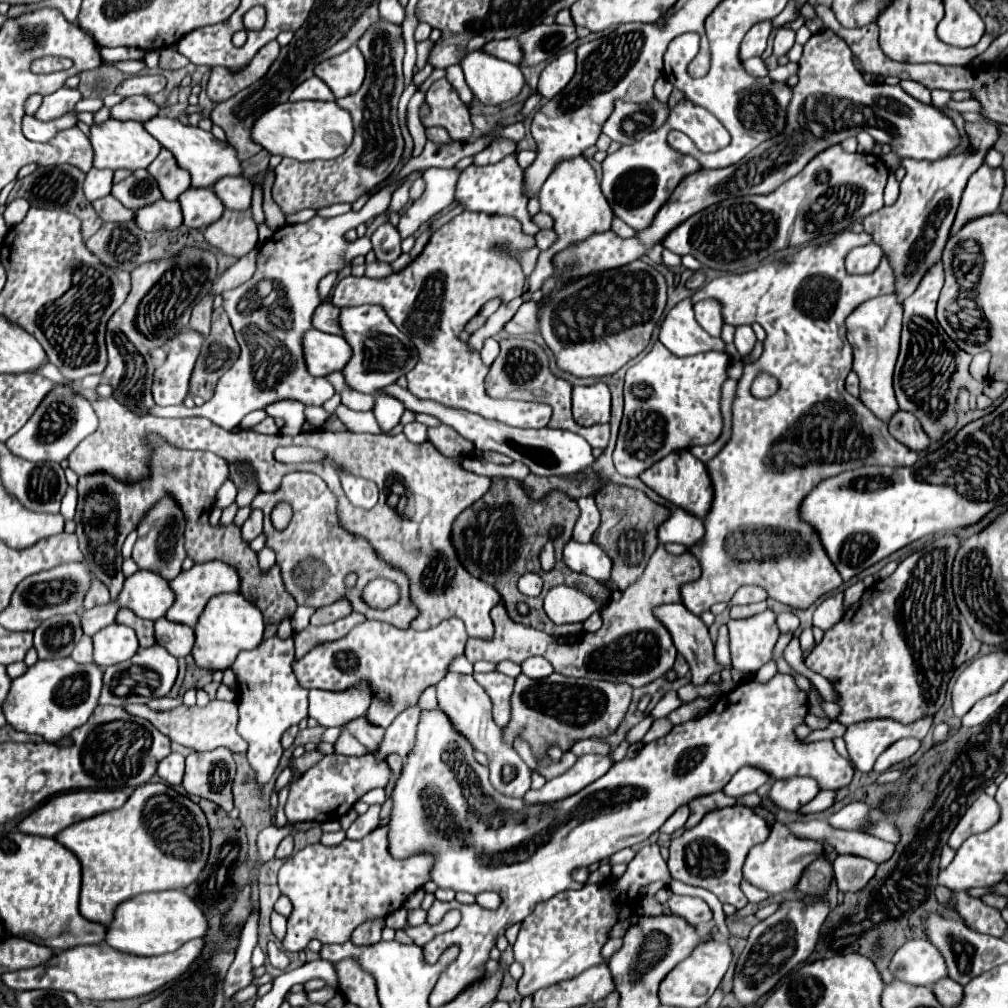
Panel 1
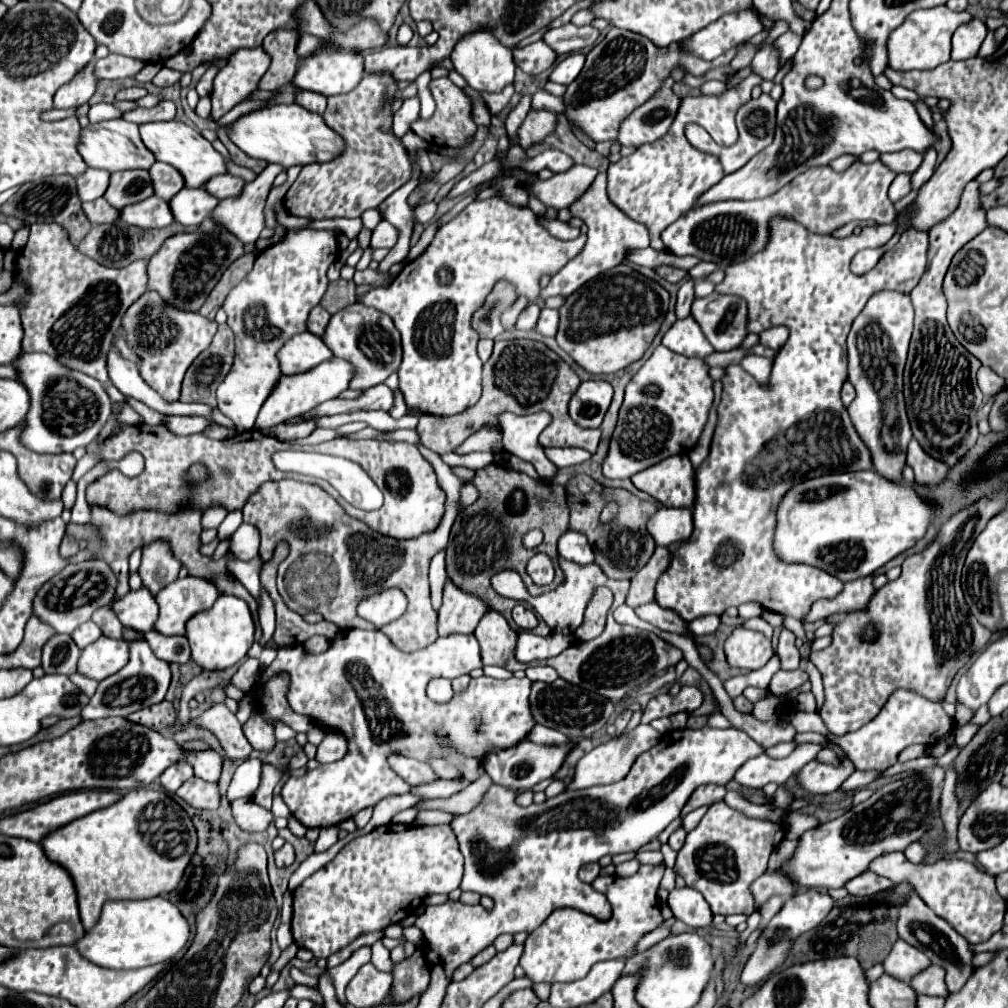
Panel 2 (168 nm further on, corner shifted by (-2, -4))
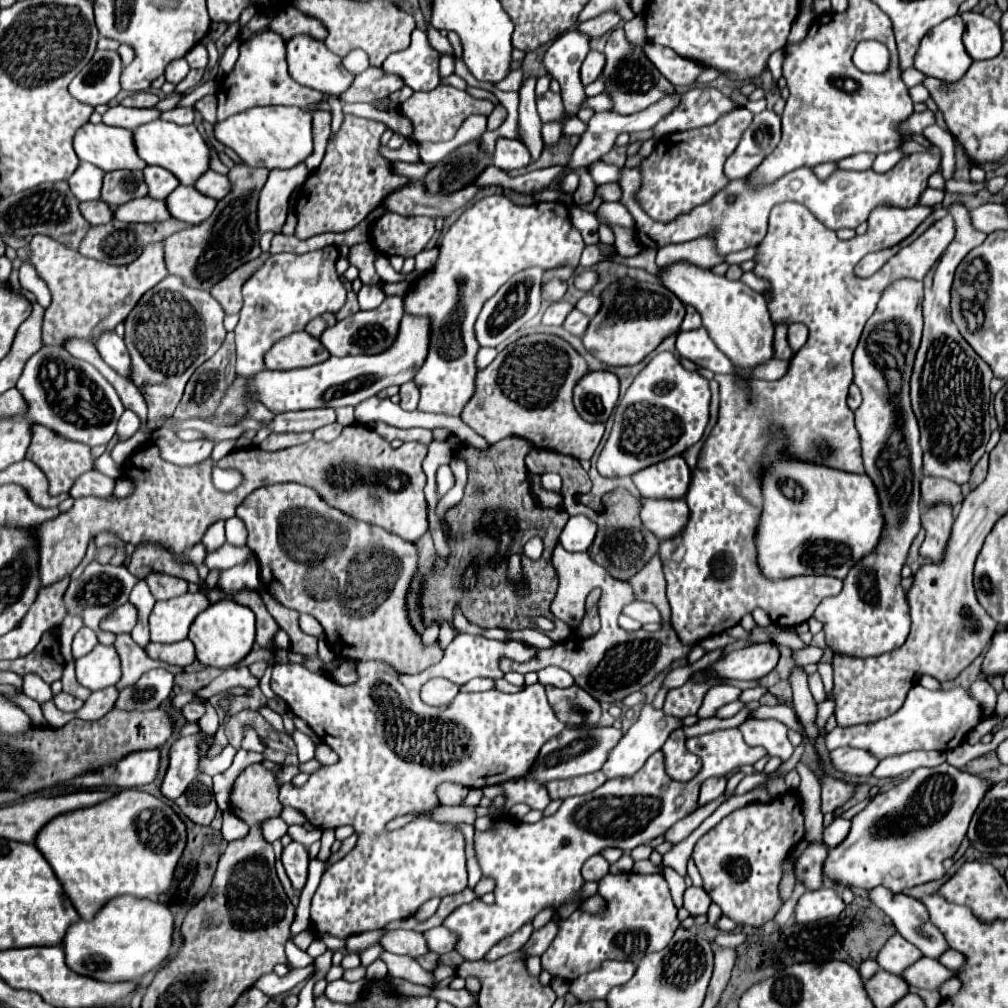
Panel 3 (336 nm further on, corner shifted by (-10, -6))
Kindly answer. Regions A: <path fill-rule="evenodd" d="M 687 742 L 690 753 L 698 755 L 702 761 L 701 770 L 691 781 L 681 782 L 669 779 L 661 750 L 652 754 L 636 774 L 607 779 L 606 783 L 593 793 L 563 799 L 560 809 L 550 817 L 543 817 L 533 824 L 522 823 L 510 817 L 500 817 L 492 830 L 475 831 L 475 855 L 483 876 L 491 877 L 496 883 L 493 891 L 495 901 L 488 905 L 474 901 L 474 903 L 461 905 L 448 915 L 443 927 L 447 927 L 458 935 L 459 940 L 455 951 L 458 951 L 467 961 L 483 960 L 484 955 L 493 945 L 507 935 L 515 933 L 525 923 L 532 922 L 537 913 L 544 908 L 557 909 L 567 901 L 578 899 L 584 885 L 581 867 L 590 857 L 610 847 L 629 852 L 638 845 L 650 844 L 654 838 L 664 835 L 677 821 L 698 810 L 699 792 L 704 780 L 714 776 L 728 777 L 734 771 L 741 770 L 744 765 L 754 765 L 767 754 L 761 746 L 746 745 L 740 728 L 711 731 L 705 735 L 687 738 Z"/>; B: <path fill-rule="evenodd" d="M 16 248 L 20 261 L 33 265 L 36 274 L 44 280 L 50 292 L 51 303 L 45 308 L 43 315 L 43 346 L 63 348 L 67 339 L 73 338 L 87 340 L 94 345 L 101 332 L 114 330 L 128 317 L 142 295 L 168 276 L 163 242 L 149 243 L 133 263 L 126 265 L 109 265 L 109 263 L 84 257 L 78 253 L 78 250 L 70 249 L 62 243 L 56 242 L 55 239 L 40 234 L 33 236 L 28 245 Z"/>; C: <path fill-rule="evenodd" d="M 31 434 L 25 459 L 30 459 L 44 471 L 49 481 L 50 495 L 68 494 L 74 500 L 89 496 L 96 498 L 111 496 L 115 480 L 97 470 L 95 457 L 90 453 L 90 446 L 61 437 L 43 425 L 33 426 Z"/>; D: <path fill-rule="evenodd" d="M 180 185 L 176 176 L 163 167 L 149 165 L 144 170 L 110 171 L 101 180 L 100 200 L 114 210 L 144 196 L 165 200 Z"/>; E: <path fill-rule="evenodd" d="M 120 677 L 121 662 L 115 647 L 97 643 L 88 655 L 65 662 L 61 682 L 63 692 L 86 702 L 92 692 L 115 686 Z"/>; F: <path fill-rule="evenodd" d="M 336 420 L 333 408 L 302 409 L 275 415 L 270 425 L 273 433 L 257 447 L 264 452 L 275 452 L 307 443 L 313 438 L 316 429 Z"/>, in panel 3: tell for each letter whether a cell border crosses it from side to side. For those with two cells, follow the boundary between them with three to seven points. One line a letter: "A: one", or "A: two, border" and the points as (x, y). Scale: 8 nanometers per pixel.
A: one
B: one
C: two, border (96, 470), (92, 469), (84, 472), (68, 488), (67, 493)
D: two, border (142, 170), (142, 178), (147, 187), (148, 195)
E: two, border (74, 661), (75, 678), (92, 691)
F: two, border (273, 432), (293, 433), (312, 432)

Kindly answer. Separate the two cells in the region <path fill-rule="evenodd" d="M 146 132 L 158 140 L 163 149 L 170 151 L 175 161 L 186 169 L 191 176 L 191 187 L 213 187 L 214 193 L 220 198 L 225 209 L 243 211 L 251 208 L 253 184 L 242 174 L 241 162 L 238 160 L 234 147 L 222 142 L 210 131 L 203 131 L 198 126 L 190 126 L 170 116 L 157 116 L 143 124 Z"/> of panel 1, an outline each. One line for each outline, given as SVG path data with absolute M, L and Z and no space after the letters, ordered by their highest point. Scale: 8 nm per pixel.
M157 116L143 124L146 132L158 140L163 149L170 151L175 161L186 169L191 176L191 187L213 187L218 179L242 174L241 162L238 160L234 147L228 142L222 142L210 131L203 131L198 126L190 126L170 116Z
M243 175L227 176L216 181L213 191L225 209L243 211L251 208L253 184Z

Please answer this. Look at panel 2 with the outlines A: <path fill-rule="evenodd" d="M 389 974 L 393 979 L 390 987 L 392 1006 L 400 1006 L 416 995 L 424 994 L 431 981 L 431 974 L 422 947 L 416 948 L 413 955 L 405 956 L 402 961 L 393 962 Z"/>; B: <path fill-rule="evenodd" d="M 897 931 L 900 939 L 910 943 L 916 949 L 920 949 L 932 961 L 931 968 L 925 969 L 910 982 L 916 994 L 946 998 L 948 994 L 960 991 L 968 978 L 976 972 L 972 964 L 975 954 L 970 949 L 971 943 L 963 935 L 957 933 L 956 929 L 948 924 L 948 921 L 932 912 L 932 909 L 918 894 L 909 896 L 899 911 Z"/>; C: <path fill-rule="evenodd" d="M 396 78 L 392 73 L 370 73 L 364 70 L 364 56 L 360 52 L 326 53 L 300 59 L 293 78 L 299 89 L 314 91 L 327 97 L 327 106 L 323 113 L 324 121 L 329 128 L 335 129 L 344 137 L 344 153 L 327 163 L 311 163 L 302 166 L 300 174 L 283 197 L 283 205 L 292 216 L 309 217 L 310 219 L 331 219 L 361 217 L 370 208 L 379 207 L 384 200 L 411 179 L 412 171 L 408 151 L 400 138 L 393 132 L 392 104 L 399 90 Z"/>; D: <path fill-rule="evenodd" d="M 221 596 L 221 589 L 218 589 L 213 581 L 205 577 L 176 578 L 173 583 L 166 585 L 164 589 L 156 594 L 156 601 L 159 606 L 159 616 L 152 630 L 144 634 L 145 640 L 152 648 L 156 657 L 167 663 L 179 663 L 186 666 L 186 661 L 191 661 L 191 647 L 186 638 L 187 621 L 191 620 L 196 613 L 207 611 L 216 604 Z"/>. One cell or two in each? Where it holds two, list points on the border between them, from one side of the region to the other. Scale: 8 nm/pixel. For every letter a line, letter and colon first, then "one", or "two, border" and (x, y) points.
A: one
B: two, border (932, 964), (937, 964), (944, 970), (944, 982), (949, 993)
C: two, border (365, 72), (354, 88), (345, 93), (330, 95), (327, 98)
D: two, border (153, 629), (164, 634), (182, 634), (184, 636)

